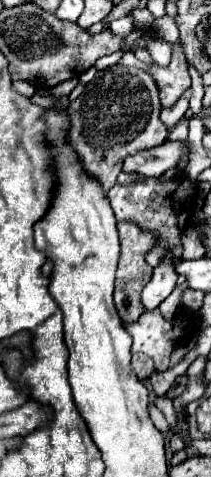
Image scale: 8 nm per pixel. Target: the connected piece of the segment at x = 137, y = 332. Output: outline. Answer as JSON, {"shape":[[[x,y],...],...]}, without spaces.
{"shape":[[[157,308],[145,312],[135,324],[127,326],[127,332],[133,338],[131,352],[143,352],[151,356],[159,372],[167,370],[173,346],[187,334],[187,322],[187,318],[167,322]]]}

